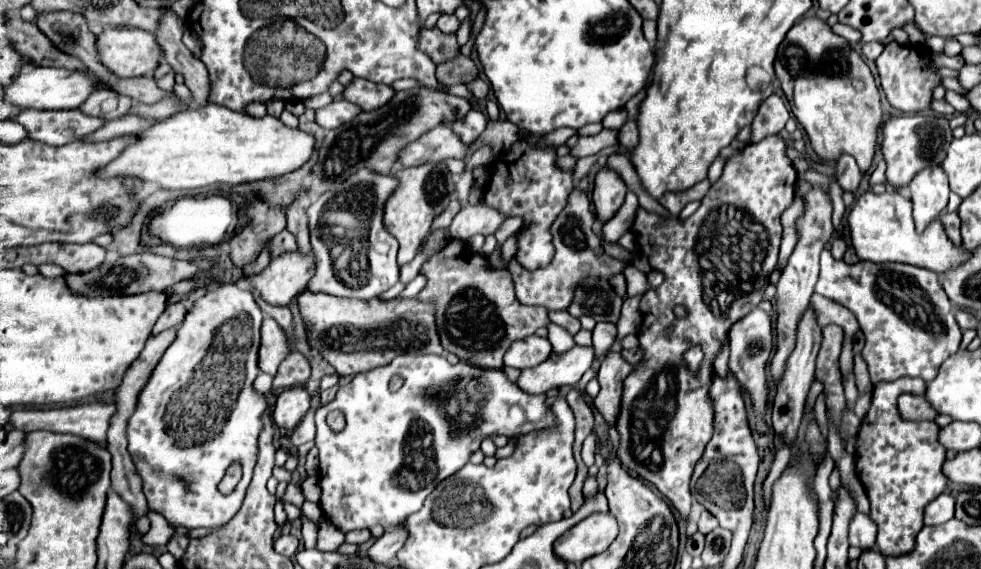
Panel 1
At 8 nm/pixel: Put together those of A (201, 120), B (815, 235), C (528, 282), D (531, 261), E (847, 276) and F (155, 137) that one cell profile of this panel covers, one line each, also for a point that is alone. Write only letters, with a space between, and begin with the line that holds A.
A F
B
C
D
E

